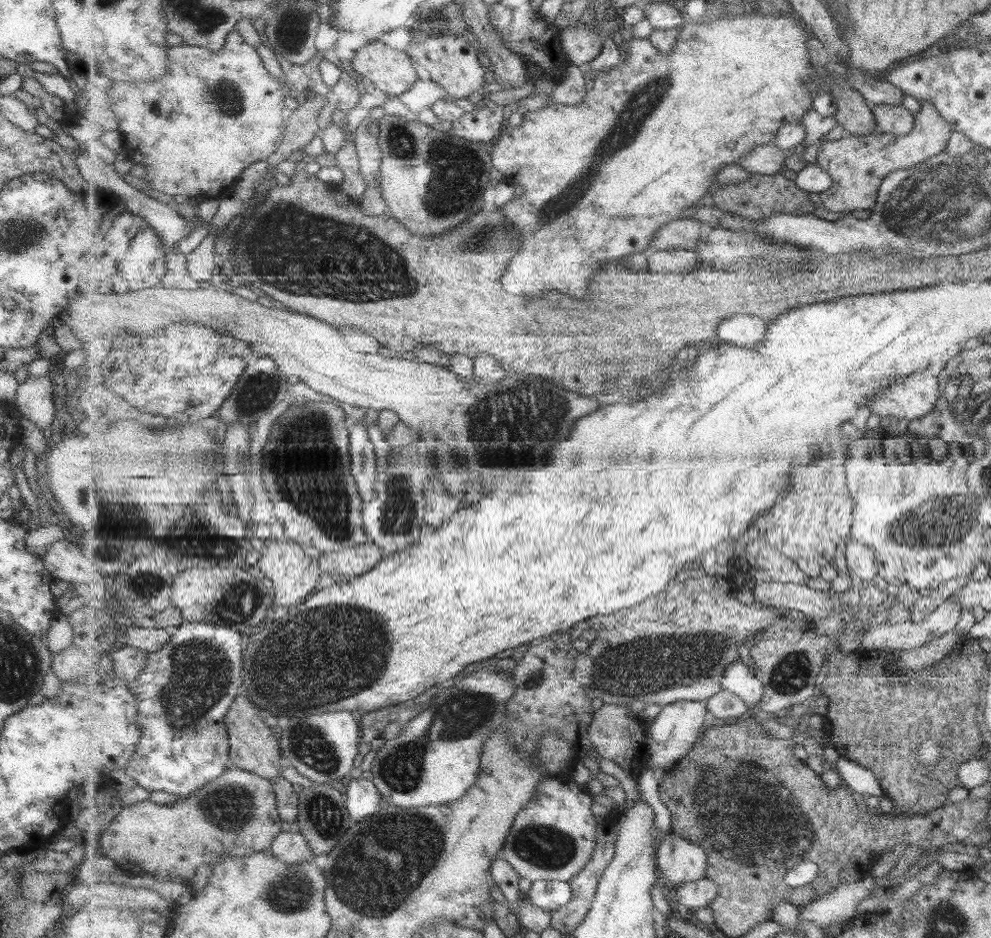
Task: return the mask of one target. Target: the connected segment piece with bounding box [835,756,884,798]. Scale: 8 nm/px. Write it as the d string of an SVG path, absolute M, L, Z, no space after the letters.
M840 756L836 762L836 769L853 792L860 798L867 796L883 796L884 791L880 787L876 773L868 769L861 763L849 760L845 756Z

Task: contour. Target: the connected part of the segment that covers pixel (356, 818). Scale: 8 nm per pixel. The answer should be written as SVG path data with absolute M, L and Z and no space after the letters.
M362 777L352 779L347 786L345 807L353 822L361 822L371 818L383 804L382 794L372 780Z

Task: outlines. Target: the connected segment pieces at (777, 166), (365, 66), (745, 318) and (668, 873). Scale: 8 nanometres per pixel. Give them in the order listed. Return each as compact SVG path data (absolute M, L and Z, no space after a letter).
M773 142L762 144L740 158L737 164L749 173L773 175L781 172L785 163L785 152Z
M379 41L356 50L351 66L370 80L376 91L381 90L392 97L407 92L419 80L407 51L399 52Z
M747 314L732 316L729 320L725 320L725 324L720 324L718 330L721 330L719 332L721 340L743 348L759 348L768 332L765 320Z
M673 832L661 835L656 861L664 879L675 886L705 878L709 866L702 846Z

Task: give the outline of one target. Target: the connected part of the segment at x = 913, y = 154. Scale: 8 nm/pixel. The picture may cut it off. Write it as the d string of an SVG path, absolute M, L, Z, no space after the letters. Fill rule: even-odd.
M929 101L920 103L919 112L913 115L911 130L903 136L879 132L863 136L846 133L838 140L821 139L817 145L816 164L833 179L833 186L820 194L825 208L847 214L852 210L872 210L877 202L881 179L888 172L909 169L914 164L944 151L952 128L931 105Z

